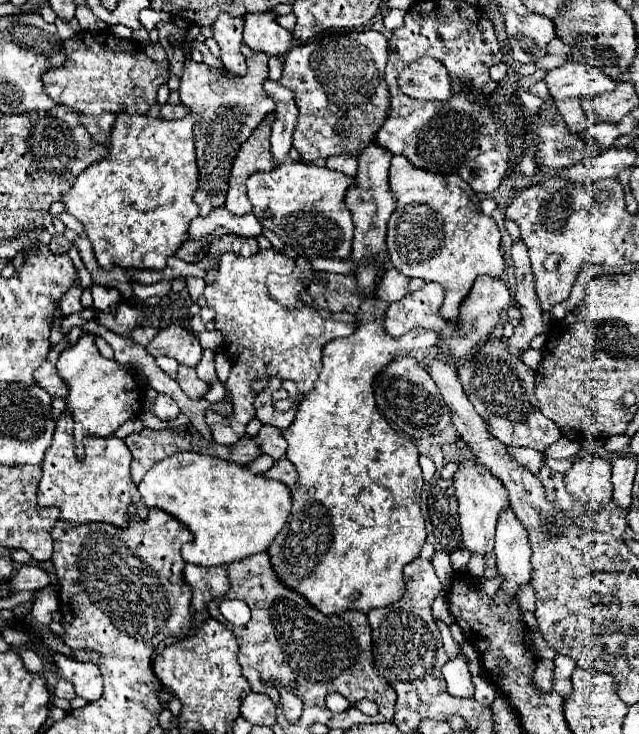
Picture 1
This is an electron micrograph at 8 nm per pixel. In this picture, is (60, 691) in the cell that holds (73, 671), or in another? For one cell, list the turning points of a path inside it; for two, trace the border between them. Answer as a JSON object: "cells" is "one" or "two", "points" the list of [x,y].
{"cells":"two","points":[[59,676],[65,677],[70,683],[73,683],[75,692],[77,693],[77,697]]}

